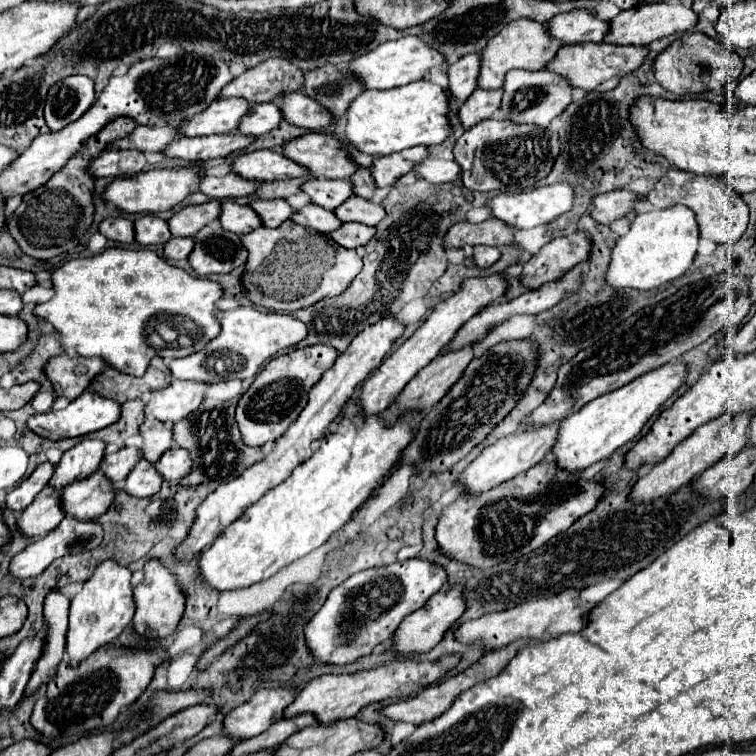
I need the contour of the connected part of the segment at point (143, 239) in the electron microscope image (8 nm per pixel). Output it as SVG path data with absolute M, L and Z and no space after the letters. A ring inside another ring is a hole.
M142 216L134 220L134 238L138 244L166 244L170 240L170 230L166 220L156 216Z

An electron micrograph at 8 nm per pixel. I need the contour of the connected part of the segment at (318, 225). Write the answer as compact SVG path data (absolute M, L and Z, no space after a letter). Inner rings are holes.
M308 204L304 206L302 210L294 212L294 216L290 216L292 222L300 224L300 226L306 226L306 228L314 228L316 232L322 232L322 234L330 234L334 232L342 222L334 216L334 212L328 212L316 204Z

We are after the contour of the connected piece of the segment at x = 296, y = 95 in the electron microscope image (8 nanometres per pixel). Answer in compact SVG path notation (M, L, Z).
M288 92L282 96L280 112L288 124L306 130L326 130L332 124L330 112L326 112L320 104L302 92Z

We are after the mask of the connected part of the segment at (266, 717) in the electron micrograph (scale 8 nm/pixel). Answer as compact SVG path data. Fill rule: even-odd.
M262 688L254 696L226 714L224 732L238 740L248 740L264 732L270 724L284 716L284 708L294 702L298 688Z

